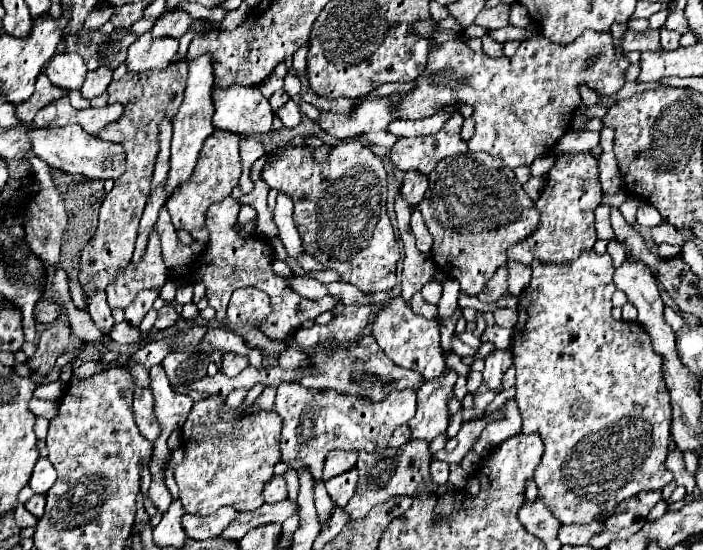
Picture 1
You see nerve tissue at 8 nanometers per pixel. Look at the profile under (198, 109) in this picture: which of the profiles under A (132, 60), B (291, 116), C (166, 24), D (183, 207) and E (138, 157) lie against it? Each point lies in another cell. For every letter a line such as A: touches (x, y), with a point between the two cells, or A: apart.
A: apart
B: apart
C: apart
D: touches (193, 167)
E: touches (184, 92)

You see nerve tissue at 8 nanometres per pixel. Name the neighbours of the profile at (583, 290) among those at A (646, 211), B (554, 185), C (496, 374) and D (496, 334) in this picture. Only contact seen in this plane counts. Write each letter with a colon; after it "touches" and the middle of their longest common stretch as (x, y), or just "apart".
A: apart
B: touches (559, 263)
C: touches (511, 357)
D: touches (511, 339)

